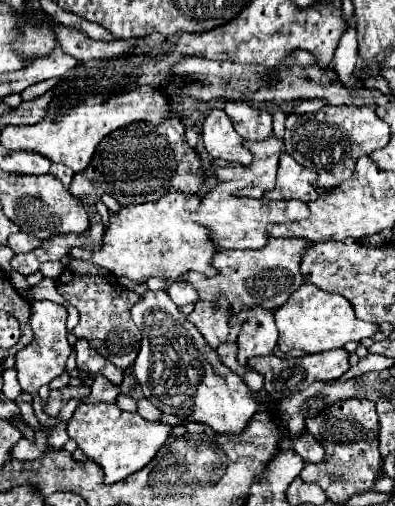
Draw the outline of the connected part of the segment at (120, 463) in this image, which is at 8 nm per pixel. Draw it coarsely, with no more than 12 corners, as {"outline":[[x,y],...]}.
{"outline":[[107,402],[79,404],[69,438],[107,484],[147,466],[169,438]]}

